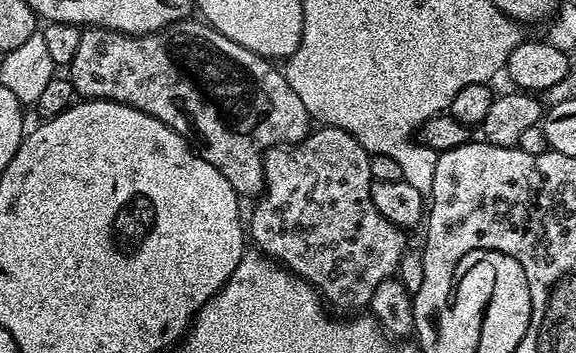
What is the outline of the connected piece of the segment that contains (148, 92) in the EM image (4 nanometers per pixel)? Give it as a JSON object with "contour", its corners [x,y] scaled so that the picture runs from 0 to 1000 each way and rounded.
{"contour":[[[318,57],[299,62],[262,96],[210,96],[175,79],[144,82],[132,159],[125,159],[118,218],[130,269],[149,283],[184,278],[236,306],[306,371],[361,453],[396,521],[422,564],[439,564],[462,535],[462,490],[455,450],[476,414],[507,414],[524,402],[542,365],[535,306],[521,272],[507,261],[495,207],[474,173],[396,113],[356,59]]]}

